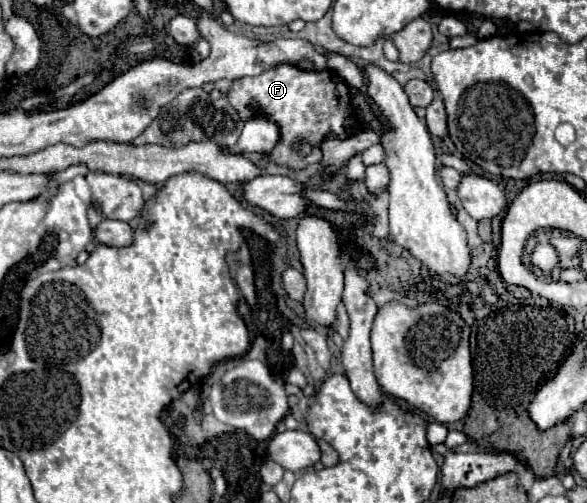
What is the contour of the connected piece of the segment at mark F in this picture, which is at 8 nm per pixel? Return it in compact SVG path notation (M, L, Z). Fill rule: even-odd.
M277 64L259 76L253 78L239 78L233 80L229 92L225 94L231 108L237 110L239 118L243 122L265 116L273 120L279 126L281 140L277 146L267 152L273 164L285 166L287 170L303 170L309 164L317 164L323 158L321 144L329 136L337 138L351 138L353 128L347 126L347 118L355 116L355 110L351 106L351 92L347 82L333 70L315 72L315 70L303 70L293 64ZM297 142L305 142L311 146L309 154L301 154L297 148Z

